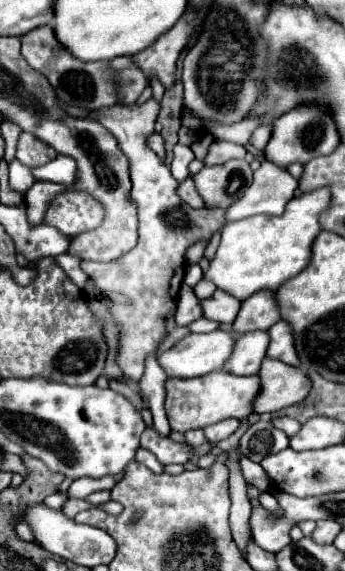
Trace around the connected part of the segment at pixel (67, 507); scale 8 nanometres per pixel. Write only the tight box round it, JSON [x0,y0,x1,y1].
[63,499,91,519]

